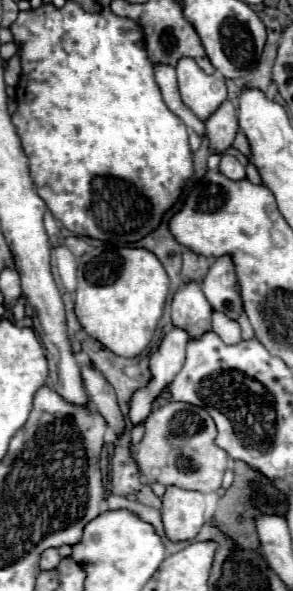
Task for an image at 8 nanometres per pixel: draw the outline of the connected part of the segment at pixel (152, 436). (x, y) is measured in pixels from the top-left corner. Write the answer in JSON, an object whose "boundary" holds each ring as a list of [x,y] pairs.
{"boundary":[[[170,402],[146,418],[146,434],[138,444],[140,472],[148,482],[178,486],[184,490],[216,492],[228,466],[228,454],[216,444],[216,426],[210,414],[194,404]]]}

